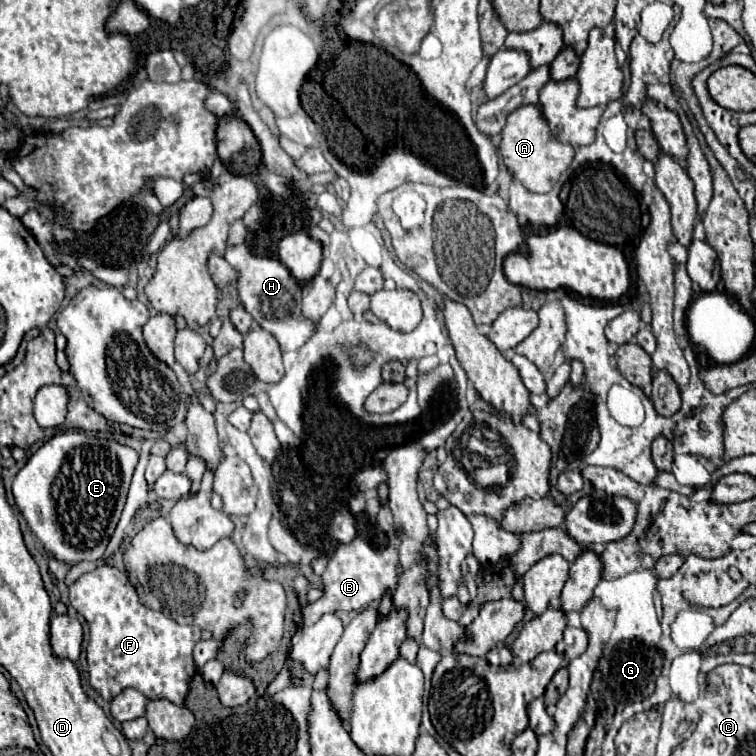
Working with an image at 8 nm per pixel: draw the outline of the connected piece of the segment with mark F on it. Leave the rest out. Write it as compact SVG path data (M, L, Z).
M104 565L102 571L98 569L94 573L80 575L78 581L70 587L70 605L86 619L90 627L90 641L86 647L88 675L90 675L90 685L102 695L102 699L110 701L122 689L134 687L140 693L144 693L148 699L164 697L176 705L184 703L184 697L188 693L188 683L196 673L192 659L194 645L200 641L200 629L196 625L178 625L176 621L164 617L162 613L144 607L138 599L136 589L126 579L126 575L112 565Z

